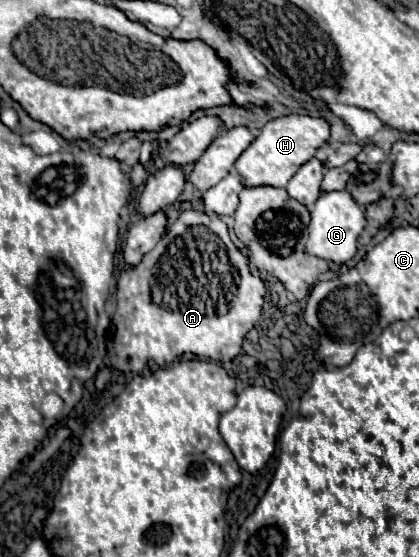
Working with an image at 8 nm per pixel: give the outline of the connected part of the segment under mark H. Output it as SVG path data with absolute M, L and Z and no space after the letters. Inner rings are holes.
M294 113L272 119L256 135L252 145L240 155L234 169L242 175L246 187L256 187L256 185L286 187L292 175L296 175L296 171L316 155L316 151L328 141L328 137L330 137L330 125L324 117Z

